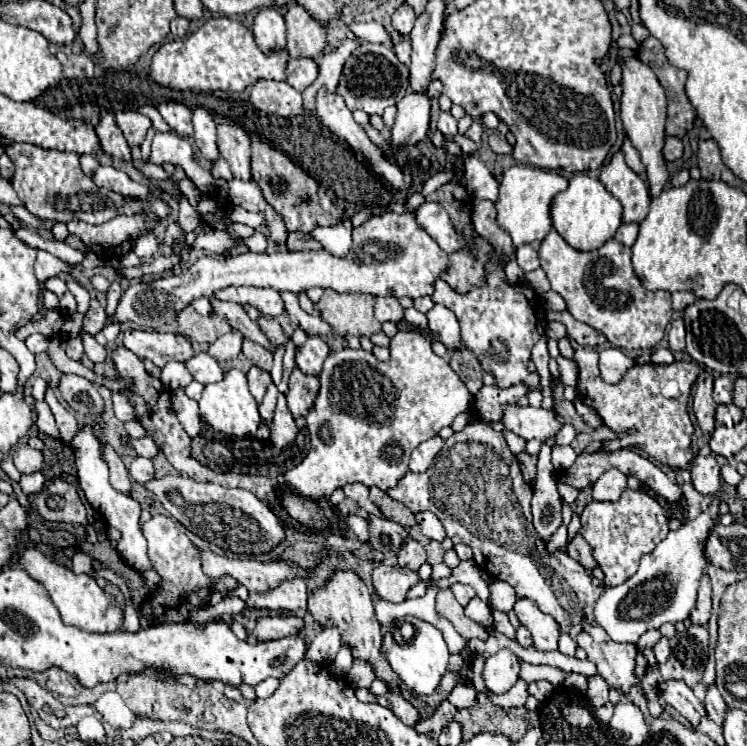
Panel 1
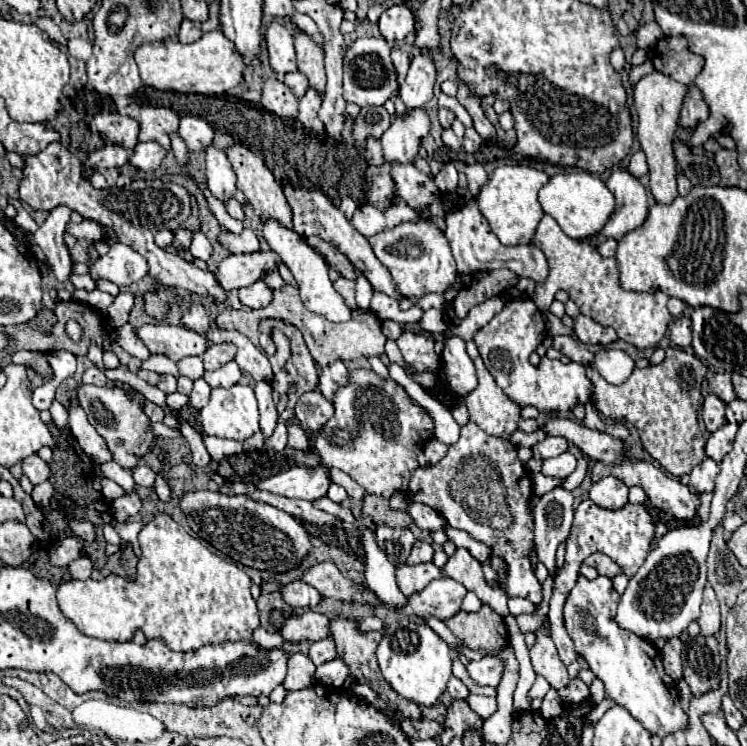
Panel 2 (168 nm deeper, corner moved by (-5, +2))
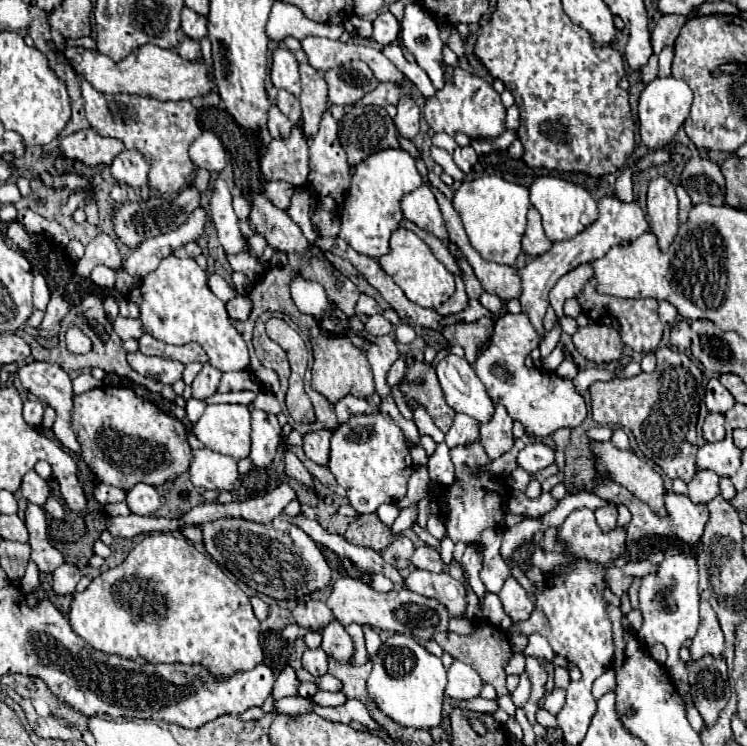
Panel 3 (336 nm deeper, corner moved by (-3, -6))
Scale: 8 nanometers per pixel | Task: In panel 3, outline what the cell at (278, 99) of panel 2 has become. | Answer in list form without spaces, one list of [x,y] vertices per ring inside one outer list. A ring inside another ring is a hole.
[[[273,105],[269,109],[269,123],[267,123],[267,127],[269,127],[269,133],[271,133],[273,139],[285,139],[285,137],[289,137],[291,129],[293,129],[293,123],[279,111],[277,105]]]

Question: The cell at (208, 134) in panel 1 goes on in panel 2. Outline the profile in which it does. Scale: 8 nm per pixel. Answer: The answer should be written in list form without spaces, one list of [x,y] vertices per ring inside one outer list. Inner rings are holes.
[[[211,143],[205,149],[205,159],[207,159],[207,185],[215,197],[221,201],[227,201],[235,193],[235,173],[231,169],[231,163],[227,155]]]

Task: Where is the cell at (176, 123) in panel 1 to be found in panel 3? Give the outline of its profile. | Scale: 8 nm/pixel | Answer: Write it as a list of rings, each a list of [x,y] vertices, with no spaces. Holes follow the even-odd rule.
[[[205,131],[191,143],[189,155],[197,167],[207,169],[209,173],[221,173],[227,165],[227,153],[223,149],[223,143],[211,131]]]

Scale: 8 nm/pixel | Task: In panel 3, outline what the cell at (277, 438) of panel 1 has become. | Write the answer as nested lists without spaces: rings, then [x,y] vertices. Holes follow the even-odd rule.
[[[291,451],[285,453],[285,473],[287,473],[287,477],[293,477],[299,483],[303,483],[305,487],[309,487],[309,489],[315,491],[315,483],[313,483],[311,473],[303,467],[303,463]]]

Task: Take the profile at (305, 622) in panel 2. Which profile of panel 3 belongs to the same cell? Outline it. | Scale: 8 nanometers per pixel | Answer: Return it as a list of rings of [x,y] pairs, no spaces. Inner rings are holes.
[[[331,621],[321,633],[323,633],[323,651],[329,657],[335,657],[337,661],[343,663],[349,663],[353,659],[355,655],[353,639],[339,621]]]

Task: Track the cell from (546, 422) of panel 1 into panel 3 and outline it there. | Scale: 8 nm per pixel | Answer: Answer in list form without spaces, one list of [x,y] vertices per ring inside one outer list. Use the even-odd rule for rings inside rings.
[[[593,441],[591,453],[597,457],[597,469],[609,473],[611,479],[627,487],[635,497],[645,501],[653,513],[667,517],[665,509],[665,485],[661,475],[643,459],[631,451],[619,451],[611,443]]]

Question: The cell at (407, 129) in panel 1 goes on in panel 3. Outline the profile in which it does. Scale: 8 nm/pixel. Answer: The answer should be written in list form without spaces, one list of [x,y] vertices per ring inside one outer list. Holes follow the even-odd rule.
[[[403,149],[379,151],[355,167],[353,183],[341,211],[339,237],[345,239],[357,253],[379,259],[389,251],[389,237],[403,221],[401,199],[423,185],[415,169],[413,157]]]

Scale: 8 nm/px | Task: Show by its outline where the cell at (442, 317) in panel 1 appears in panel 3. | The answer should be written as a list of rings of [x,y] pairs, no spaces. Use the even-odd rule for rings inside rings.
[[[449,353],[441,359],[435,371],[449,407],[453,407],[457,413],[475,417],[479,423],[491,421],[495,405],[465,357]]]

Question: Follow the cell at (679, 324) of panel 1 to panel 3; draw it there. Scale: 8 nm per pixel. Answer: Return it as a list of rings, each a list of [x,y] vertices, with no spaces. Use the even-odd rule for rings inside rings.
[[[681,319],[681,321],[673,323],[673,327],[671,327],[671,343],[679,351],[689,349],[689,345],[691,345],[691,329],[689,329],[689,323],[687,321]]]

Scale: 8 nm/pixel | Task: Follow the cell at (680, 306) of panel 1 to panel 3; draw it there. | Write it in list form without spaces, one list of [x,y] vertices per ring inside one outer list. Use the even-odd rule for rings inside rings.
[[[659,301],[659,319],[663,323],[673,323],[677,319],[677,309],[669,301]]]

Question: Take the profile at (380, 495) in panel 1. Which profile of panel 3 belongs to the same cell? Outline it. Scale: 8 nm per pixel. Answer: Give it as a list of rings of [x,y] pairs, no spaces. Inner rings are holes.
[[[375,513],[361,515],[361,517],[353,519],[345,531],[345,537],[353,545],[369,547],[377,553],[381,553],[395,539],[391,529],[387,525],[383,525]]]

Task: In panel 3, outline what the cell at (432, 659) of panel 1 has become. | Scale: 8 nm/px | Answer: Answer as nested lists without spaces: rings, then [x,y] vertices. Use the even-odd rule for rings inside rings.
[[[411,635],[389,637],[373,659],[373,671],[367,681],[367,693],[375,705],[395,723],[413,729],[433,729],[441,723],[443,691],[447,673],[441,659],[427,653]]]

